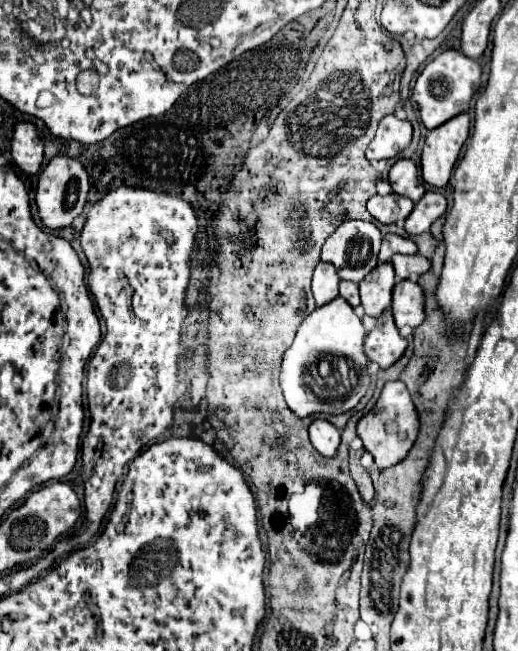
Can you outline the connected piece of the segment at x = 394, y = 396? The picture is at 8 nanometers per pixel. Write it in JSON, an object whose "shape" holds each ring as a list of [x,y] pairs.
{"shape":[[[401,380],[387,382],[377,404],[373,406],[371,412],[367,412],[359,422],[357,422],[357,434],[363,440],[363,446],[367,452],[373,454],[379,470],[385,470],[389,466],[395,466],[395,462],[401,462],[405,454],[411,450],[419,430],[419,420],[417,420],[417,410],[411,402],[411,396]]]}

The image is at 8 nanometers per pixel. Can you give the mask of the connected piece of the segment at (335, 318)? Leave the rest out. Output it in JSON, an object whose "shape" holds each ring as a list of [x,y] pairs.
{"shape":[[[341,296],[319,306],[305,318],[305,322],[301,322],[297,338],[283,356],[281,364],[281,388],[287,406],[297,416],[305,418],[315,412],[341,414],[359,404],[369,388],[365,374],[369,358],[363,352],[363,338],[365,328],[361,318]]]}

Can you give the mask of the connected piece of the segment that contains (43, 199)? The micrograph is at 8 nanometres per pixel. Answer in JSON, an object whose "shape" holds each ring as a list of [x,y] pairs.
{"shape":[[[69,156],[51,158],[45,170],[39,174],[37,194],[35,194],[35,202],[43,224],[53,230],[69,226],[73,218],[81,214],[87,200],[87,192],[89,192],[89,176],[77,158],[69,158]]]}

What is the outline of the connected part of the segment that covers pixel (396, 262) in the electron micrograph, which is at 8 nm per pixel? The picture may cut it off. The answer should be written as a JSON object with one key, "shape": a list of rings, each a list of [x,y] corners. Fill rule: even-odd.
{"shape":[[[395,254],[391,262],[393,262],[393,266],[395,266],[395,274],[397,274],[399,280],[417,278],[417,276],[421,276],[423,272],[427,272],[429,266],[431,266],[431,260],[429,260],[429,258],[423,258],[421,254],[411,254],[411,256]]]}

